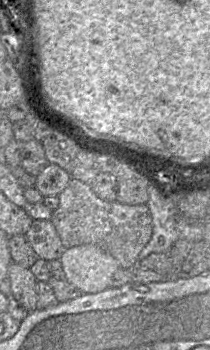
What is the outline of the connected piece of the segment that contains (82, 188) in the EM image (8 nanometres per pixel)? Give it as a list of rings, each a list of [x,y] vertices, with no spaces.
[[[72,178],[58,195],[58,208],[53,210],[51,222],[65,248],[81,244],[96,244],[114,256],[122,268],[135,267],[139,255],[152,236],[153,220],[147,204],[128,205],[101,199],[90,184]]]

